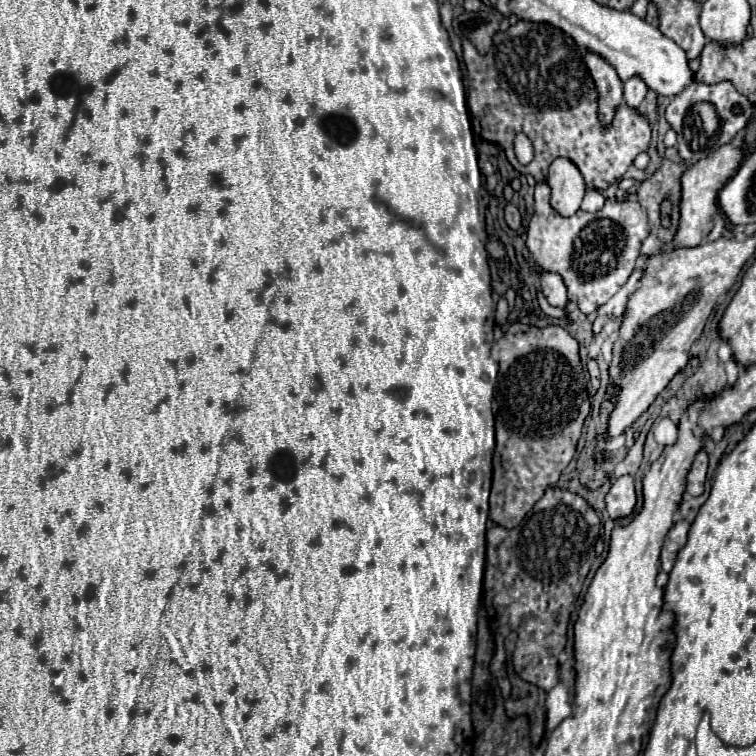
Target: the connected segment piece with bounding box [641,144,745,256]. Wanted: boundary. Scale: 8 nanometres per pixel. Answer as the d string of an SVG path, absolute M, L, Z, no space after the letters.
M725 144L711 156L699 160L697 164L689 166L689 170L683 174L681 184L683 184L683 196L681 196L681 224L677 230L677 236L671 244L661 244L655 236L645 238L641 252L645 256L653 256L659 248L683 248L683 246L699 246L703 238L711 232L713 228L713 216L719 212L717 208L717 194L723 188L723 184L737 172L739 164L743 162L745 150L741 146L731 146Z

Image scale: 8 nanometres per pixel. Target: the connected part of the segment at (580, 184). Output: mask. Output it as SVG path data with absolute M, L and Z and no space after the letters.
M555 158L549 166L547 184L551 186L551 204L561 216L573 216L583 200L585 182L579 168L567 158Z

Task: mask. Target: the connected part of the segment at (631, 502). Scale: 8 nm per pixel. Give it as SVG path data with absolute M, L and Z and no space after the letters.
M631 476L617 478L611 486L611 490L607 492L605 504L607 504L607 512L613 520L619 520L619 518L625 518L625 516L633 514L635 504L637 504L633 478Z

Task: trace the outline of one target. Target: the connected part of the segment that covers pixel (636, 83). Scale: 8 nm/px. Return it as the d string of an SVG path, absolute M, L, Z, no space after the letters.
M631 76L625 82L623 98L631 108L639 108L639 104L645 100L645 94L647 94L647 84L643 84L643 80L639 80L639 76Z

